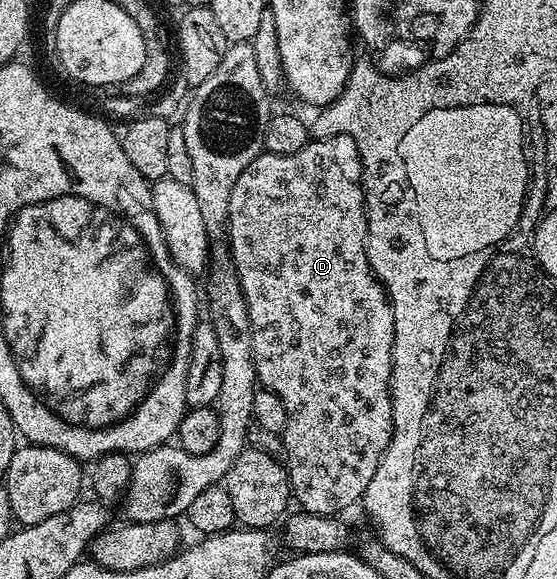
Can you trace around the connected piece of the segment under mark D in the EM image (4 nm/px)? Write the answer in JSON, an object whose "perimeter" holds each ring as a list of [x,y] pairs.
{"perimeter":[[[337,135],[312,139],[301,151],[293,155],[273,155],[266,151],[259,154],[241,171],[241,179],[233,186],[233,195],[229,195],[229,219],[225,230],[229,242],[229,260],[239,277],[245,295],[251,324],[251,350],[255,361],[255,376],[264,389],[273,391],[281,403],[285,403],[285,431],[281,435],[285,456],[287,478],[291,481],[294,500],[299,501],[298,508],[305,513],[316,513],[322,517],[335,517],[342,509],[350,505],[358,506],[363,500],[363,492],[369,487],[369,479],[377,475],[377,467],[385,455],[393,435],[393,407],[391,406],[391,356],[395,324],[391,300],[387,291],[371,269],[367,258],[367,210],[363,199],[363,186],[351,178],[343,161],[352,160],[357,154],[357,143],[349,135]]]}

